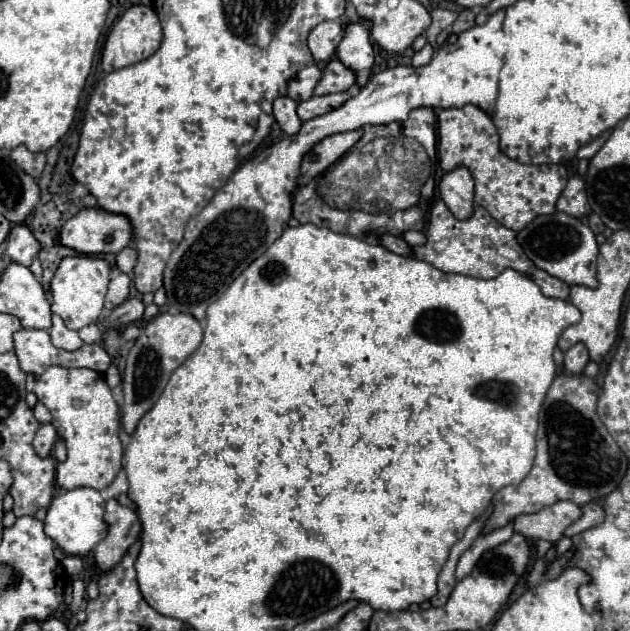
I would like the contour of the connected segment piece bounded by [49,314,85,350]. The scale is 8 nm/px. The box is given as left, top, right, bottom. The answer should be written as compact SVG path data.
M53 314L53 326L49 330L51 334L51 340L57 348L63 348L63 350L79 350L85 342L79 338L79 334L75 330L69 330L65 326L65 322L61 320L61 316Z

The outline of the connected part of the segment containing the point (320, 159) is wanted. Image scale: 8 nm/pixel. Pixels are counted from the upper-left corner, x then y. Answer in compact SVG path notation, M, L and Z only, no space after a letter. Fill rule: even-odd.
M361 130L333 134L333 136L323 138L303 158L303 164L300 167L301 175L311 178L321 175L331 164L347 154L359 138L361 138Z

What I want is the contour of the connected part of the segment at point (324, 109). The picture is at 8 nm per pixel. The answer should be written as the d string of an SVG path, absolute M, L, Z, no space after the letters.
M339 92L339 94L327 94L327 96L313 96L305 102L301 102L297 106L297 114L303 122L311 120L311 118L317 118L317 116L323 116L335 108L339 108L341 104L345 104L347 100L351 98L349 92Z

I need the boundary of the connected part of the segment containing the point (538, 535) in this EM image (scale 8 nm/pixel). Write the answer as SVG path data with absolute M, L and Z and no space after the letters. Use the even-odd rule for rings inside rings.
M569 500L551 504L535 514L521 514L515 518L515 530L521 532L527 538L535 540L547 540L551 544L557 544L557 532L559 538L563 532L581 518L581 506L573 504Z

